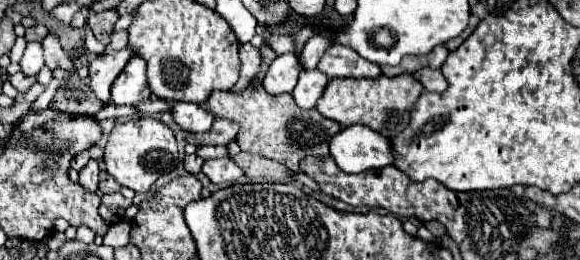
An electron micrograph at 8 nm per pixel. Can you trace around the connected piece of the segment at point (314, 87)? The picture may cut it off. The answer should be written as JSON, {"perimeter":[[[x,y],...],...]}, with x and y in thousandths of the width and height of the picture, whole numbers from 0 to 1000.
{"perimeter":[[[519,269],[516,315],[505,346],[505,377],[516,415],[543,415],[567,300],[553,269]]]}

